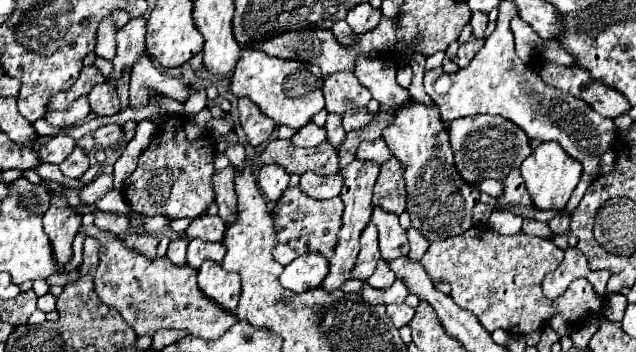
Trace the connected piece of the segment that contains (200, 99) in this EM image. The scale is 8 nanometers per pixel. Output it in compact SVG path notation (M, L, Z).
M193 89L193 93L187 99L187 115L197 115L205 107L207 107L205 89Z

